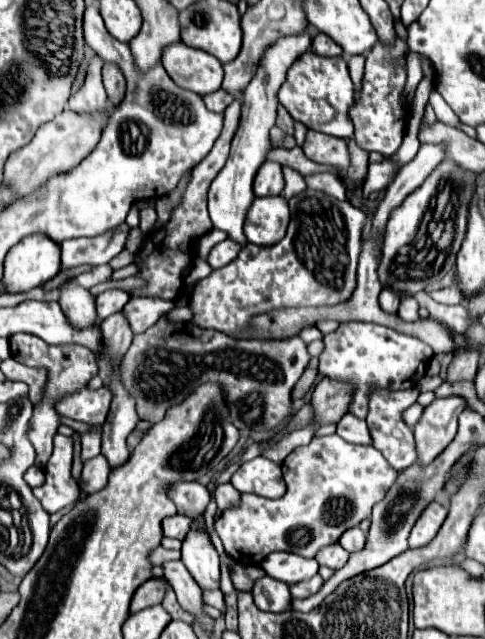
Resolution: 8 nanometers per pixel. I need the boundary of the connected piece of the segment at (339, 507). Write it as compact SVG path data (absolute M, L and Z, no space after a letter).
M338 434L312 438L312 442L310 442L308 446L296 448L296 450L284 460L284 480L286 480L288 490L286 490L286 494L284 494L282 498L278 498L278 500L268 500L268 498L262 498L262 496L256 496L256 494L242 494L242 496L240 496L240 502L238 502L236 506L230 506L230 508L226 508L226 510L222 512L222 516L214 522L214 528L216 528L216 532L218 532L218 536L220 536L222 544L224 544L226 554L228 554L230 558L234 558L236 562L240 562L240 564L260 564L268 554L278 552L278 550L282 550L282 552L294 552L294 554L300 554L300 556L304 556L304 558L314 558L320 548L338 542L338 538L340 538L348 528L354 528L354 526L358 526L364 518L368 518L370 512L372 512L372 506L374 506L378 500L382 500L382 496L386 494L386 490L390 488L390 484L394 484L396 476L398 476L398 472L384 460L384 456L382 456L374 446L350 444L350 442L346 442L344 438L340 438Z

